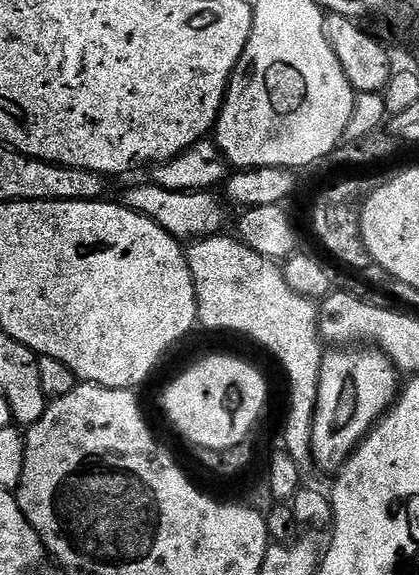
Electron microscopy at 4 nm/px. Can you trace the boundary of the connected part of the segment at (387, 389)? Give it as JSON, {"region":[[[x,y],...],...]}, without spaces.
{"region":[[[337,349],[334,355],[326,354],[321,361],[321,376],[317,390],[317,412],[313,414],[313,449],[316,462],[330,473],[344,467],[353,450],[364,441],[366,435],[377,426],[381,416],[397,402],[399,372],[393,362],[376,349]]]}

